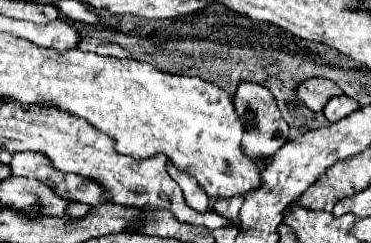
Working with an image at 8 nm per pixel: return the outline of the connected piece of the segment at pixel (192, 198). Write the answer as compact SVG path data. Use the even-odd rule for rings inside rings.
M167 161L167 171L169 171L169 175L175 179L175 181L179 181L179 185L181 185L181 189L183 189L183 195L185 195L185 201L187 201L187 205L191 207L191 209L195 209L195 211L209 211L209 207L211 207L211 199L209 199L209 195L205 195L205 193L201 193L201 189L197 191L197 187L193 187L193 181L189 179L191 175L187 173L187 171L177 171L173 165L171 165L171 161Z

